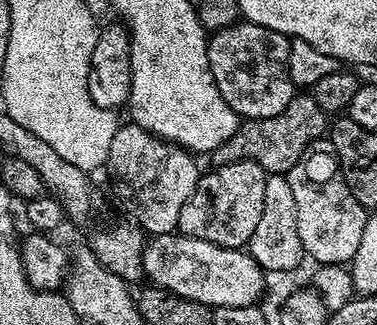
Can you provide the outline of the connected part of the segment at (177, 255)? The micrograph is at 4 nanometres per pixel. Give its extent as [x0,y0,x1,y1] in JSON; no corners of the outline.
[142,232,266,308]

